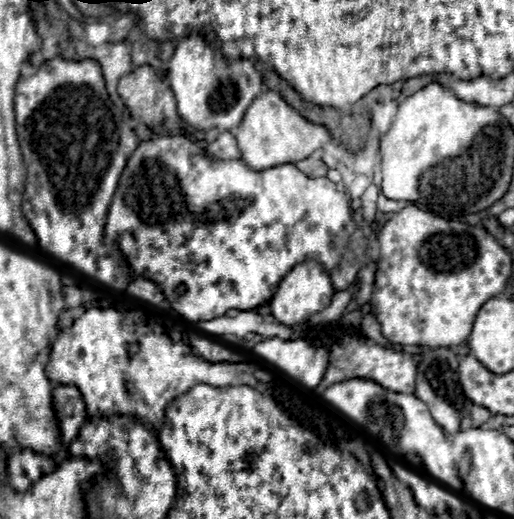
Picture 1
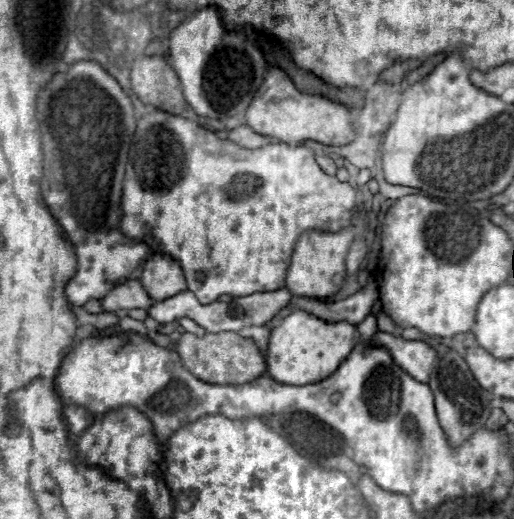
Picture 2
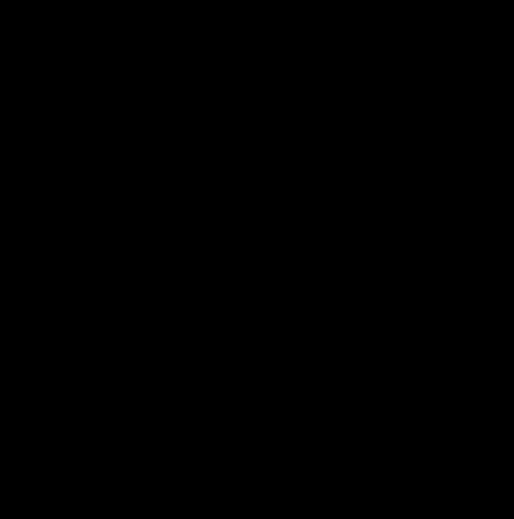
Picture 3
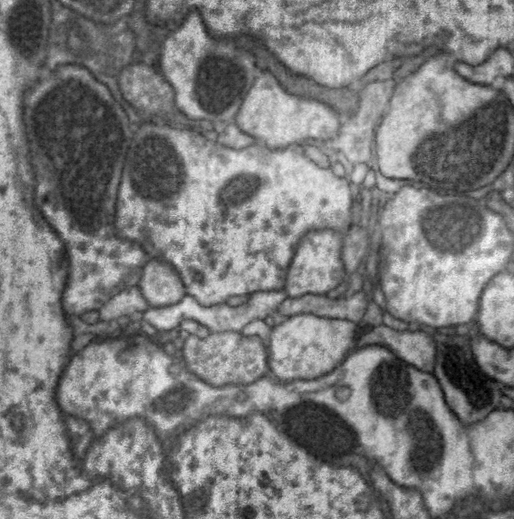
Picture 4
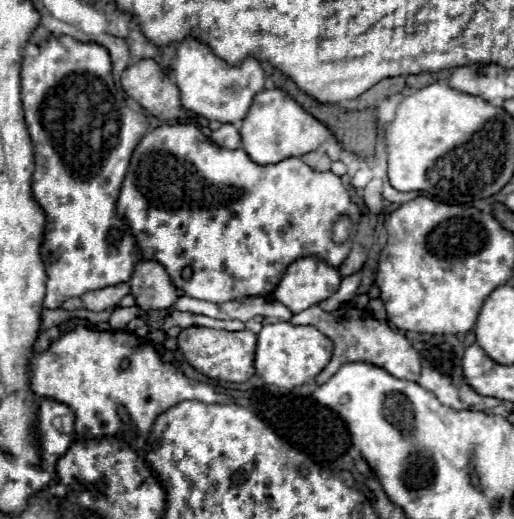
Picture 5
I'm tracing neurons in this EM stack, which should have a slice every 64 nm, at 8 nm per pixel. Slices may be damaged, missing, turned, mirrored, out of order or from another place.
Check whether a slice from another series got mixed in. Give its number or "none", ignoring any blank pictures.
none

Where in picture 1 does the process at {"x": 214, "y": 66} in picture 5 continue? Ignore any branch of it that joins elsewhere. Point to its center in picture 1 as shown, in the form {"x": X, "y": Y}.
{"x": 212, "y": 94}

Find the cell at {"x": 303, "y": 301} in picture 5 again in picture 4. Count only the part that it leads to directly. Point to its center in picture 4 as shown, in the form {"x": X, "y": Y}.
{"x": 317, "y": 268}

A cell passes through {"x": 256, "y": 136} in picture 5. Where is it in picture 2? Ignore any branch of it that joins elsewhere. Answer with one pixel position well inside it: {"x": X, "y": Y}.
{"x": 279, "y": 111}

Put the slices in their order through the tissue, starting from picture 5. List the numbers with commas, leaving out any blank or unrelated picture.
5, 1, 4, 2

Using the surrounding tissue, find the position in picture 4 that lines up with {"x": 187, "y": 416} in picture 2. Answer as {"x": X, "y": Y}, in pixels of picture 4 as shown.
{"x": 195, "y": 419}

